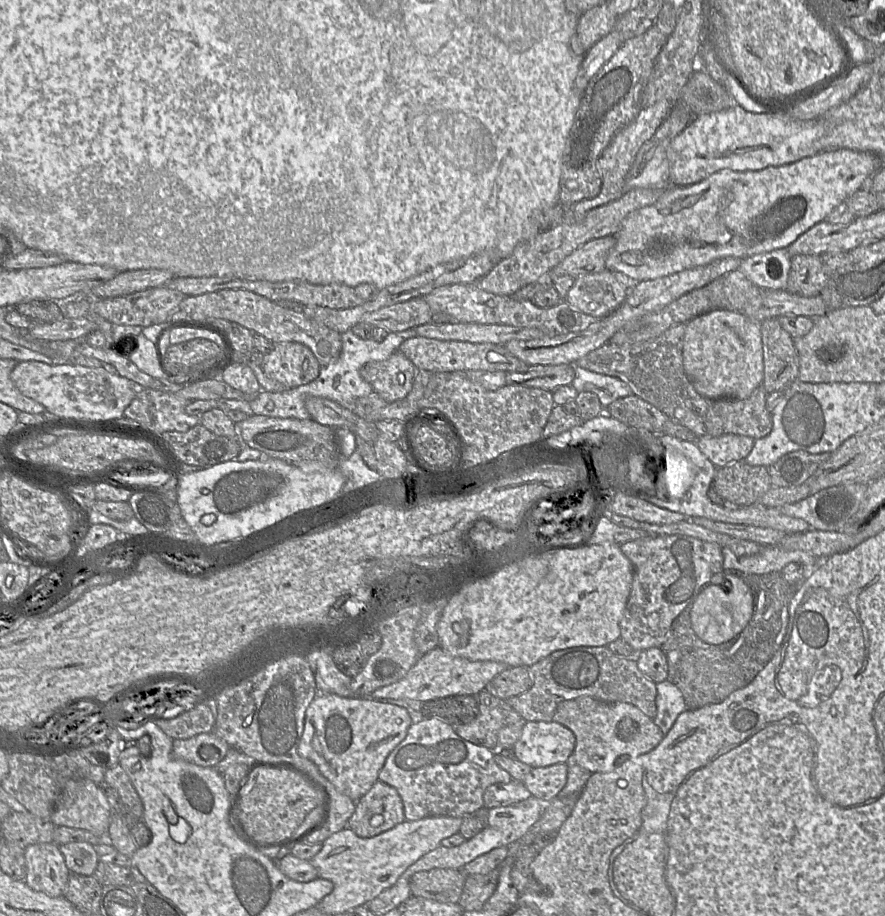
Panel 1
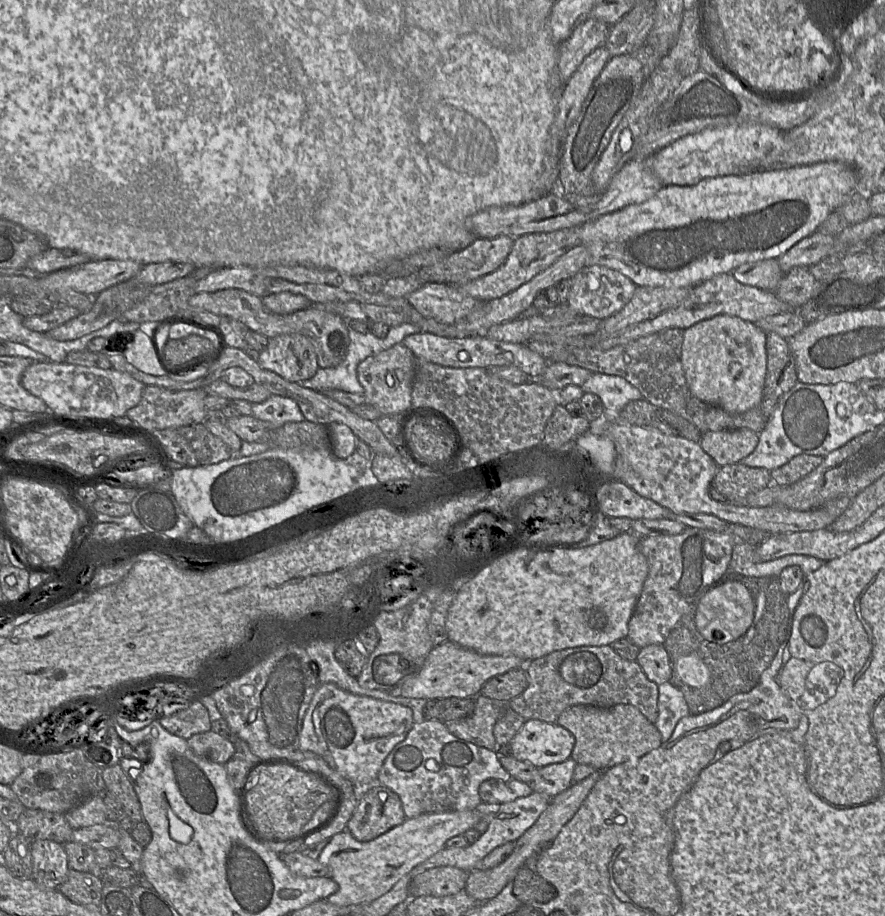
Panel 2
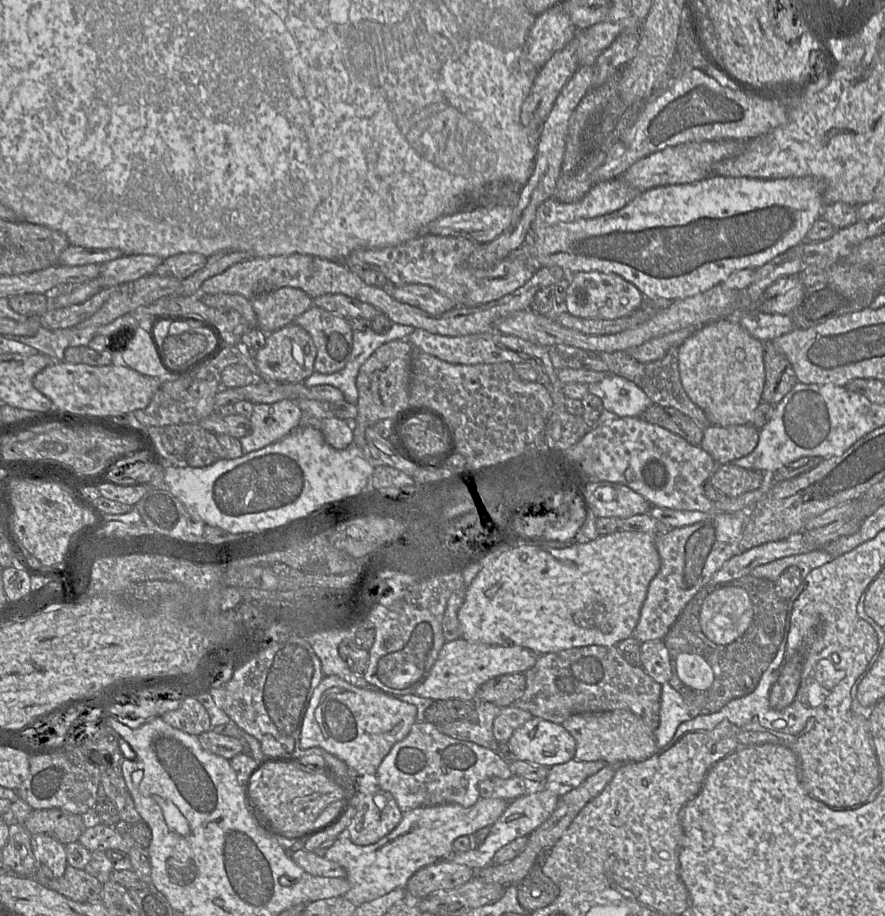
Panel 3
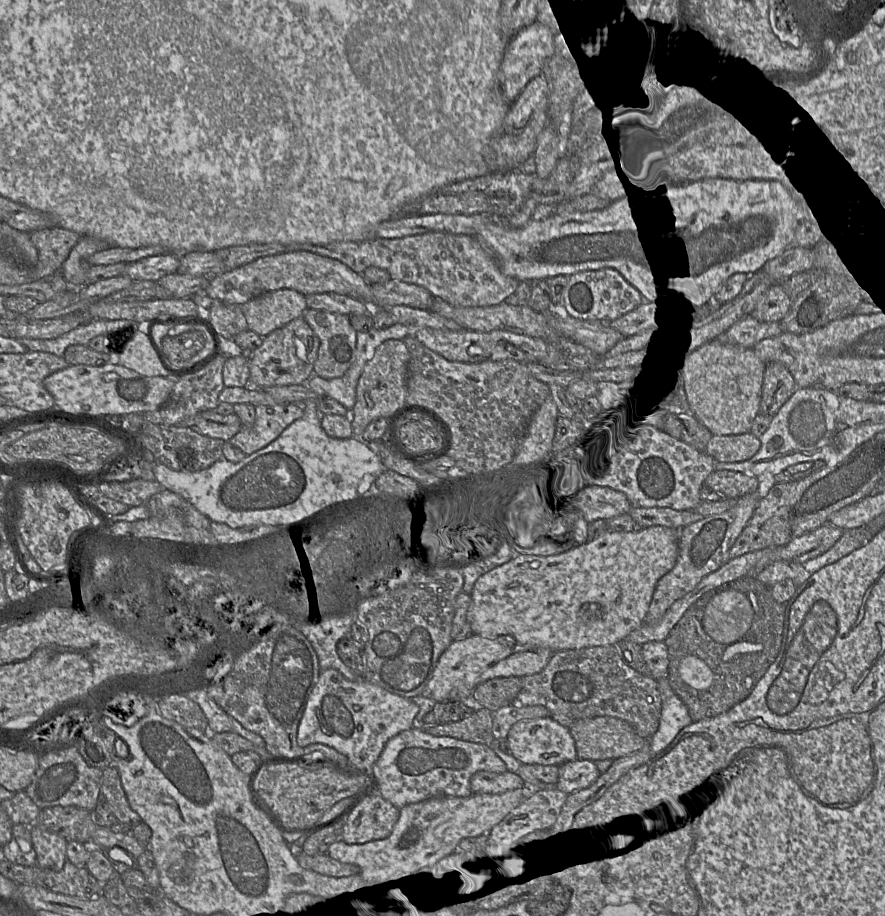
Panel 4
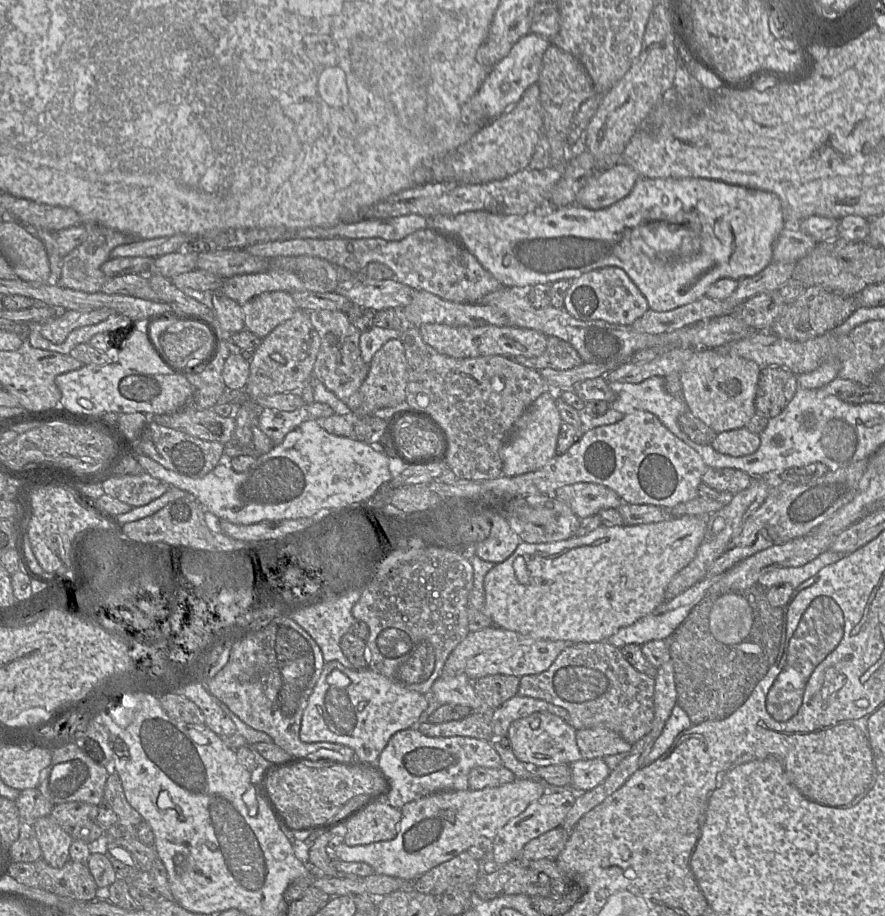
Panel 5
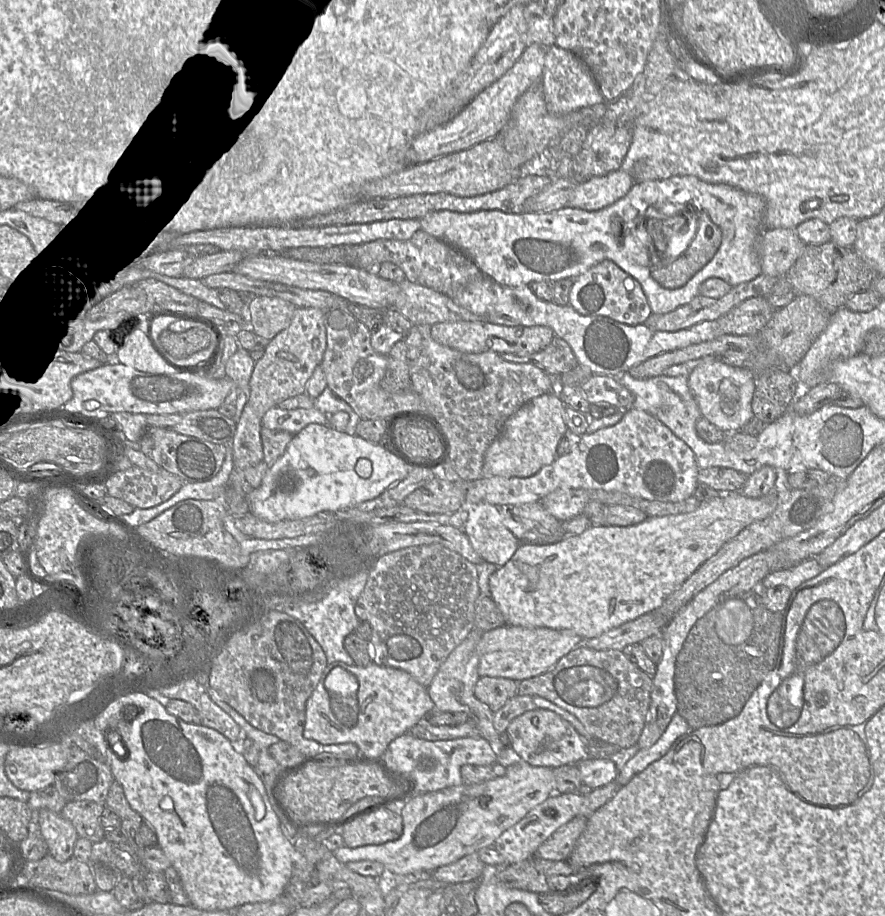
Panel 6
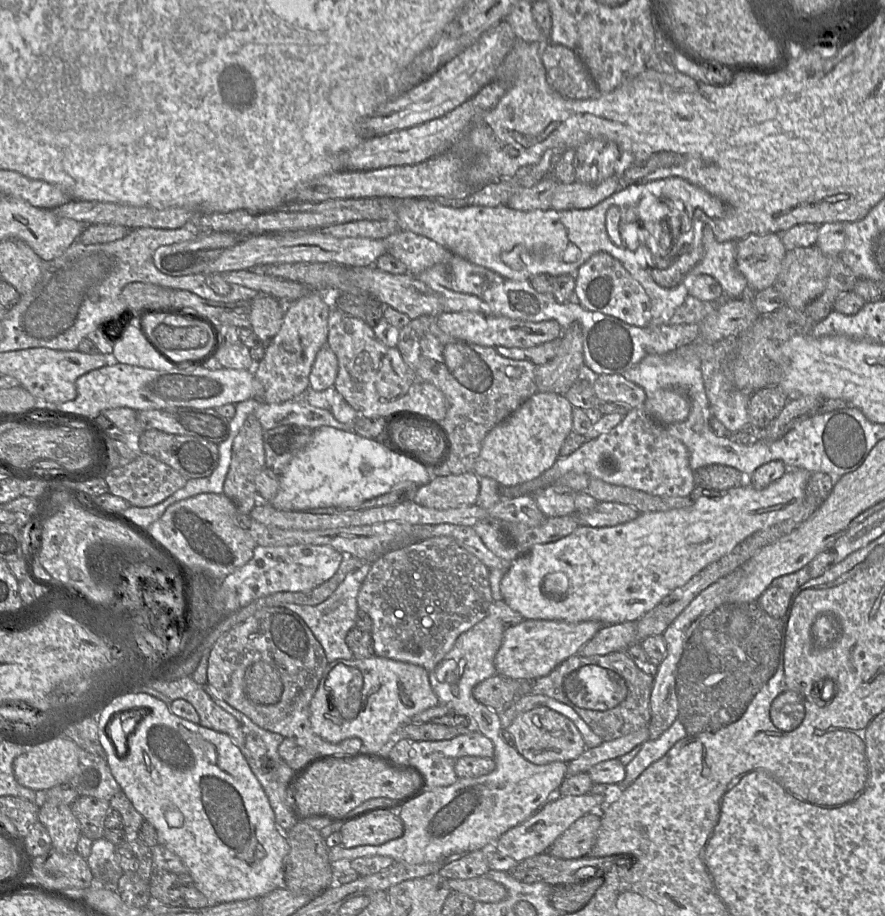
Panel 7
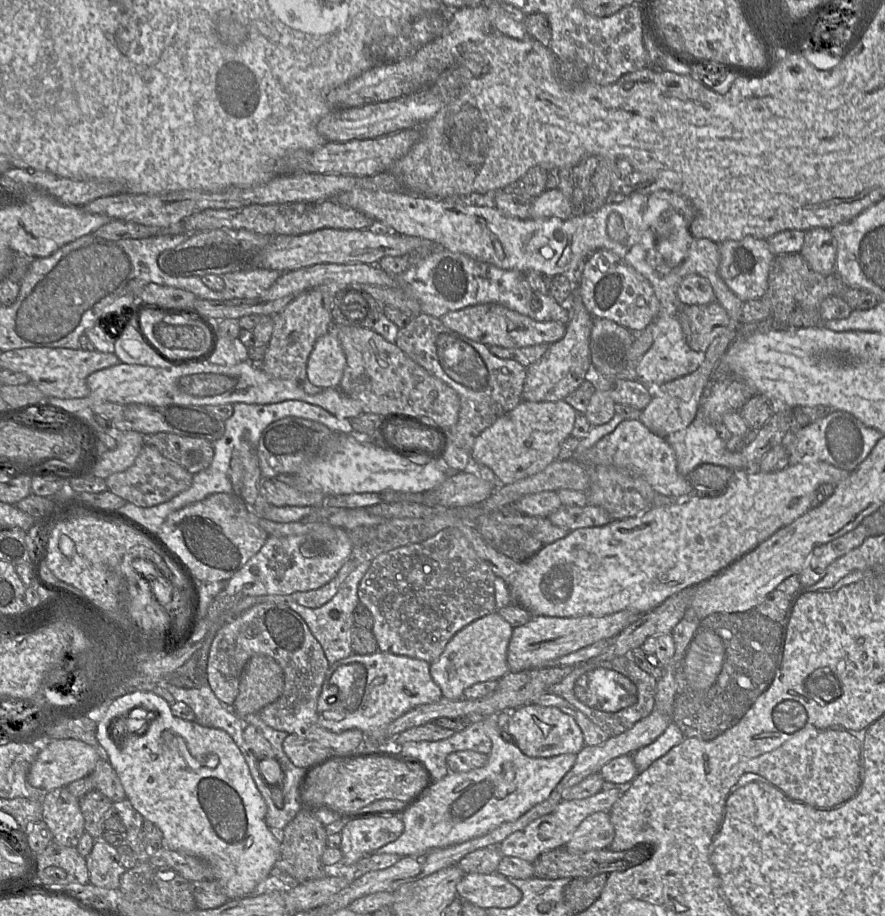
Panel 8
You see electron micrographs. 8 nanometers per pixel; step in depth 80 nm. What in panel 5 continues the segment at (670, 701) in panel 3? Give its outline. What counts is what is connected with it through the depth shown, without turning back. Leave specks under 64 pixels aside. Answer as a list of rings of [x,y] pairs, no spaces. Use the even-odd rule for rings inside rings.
[[[676,704],[672,709],[671,715],[666,721],[660,736],[647,755],[645,765],[660,758],[670,748],[676,736],[682,731],[689,729],[691,725],[695,724],[692,724],[686,712]]]

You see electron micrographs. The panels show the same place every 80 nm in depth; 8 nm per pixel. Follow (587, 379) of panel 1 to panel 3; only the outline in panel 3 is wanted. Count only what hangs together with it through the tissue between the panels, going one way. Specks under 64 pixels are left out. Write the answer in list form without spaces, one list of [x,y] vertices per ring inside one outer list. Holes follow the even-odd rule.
[[[607,375],[599,382],[588,385],[588,392],[600,398],[603,408],[621,417],[641,417],[642,413],[653,404],[645,392],[635,383],[617,375]]]

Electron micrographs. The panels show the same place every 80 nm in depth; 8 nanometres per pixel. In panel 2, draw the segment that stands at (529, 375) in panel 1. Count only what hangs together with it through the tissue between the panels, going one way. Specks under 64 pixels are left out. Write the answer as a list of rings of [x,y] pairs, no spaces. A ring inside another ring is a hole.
[[[548,362],[542,375],[529,381],[538,381],[549,390],[558,392],[568,385],[581,386],[591,375],[591,371],[581,367],[564,362]]]

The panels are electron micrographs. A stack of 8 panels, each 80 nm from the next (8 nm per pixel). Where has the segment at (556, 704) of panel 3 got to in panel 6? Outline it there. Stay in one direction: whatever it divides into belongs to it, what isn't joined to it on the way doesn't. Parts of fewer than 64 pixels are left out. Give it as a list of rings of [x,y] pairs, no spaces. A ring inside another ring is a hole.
[[[582,644],[546,673],[520,681],[517,694],[547,699],[573,714],[592,740],[625,749],[635,745],[642,734],[652,684],[653,677],[632,663],[621,650],[594,650]]]

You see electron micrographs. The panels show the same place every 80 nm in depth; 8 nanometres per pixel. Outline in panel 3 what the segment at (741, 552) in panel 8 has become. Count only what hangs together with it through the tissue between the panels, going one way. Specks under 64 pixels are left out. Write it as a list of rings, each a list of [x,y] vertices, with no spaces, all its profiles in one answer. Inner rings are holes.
[[[618,530],[609,535],[601,535],[590,542],[574,544],[565,548],[531,545],[505,548],[494,558],[484,562],[484,568],[466,588],[464,602],[458,611],[458,620],[462,630],[461,638],[487,645],[520,646],[538,655],[591,645],[616,646],[620,641],[633,635],[647,596],[649,584],[659,572],[660,557],[655,546],[655,536],[657,535]]]

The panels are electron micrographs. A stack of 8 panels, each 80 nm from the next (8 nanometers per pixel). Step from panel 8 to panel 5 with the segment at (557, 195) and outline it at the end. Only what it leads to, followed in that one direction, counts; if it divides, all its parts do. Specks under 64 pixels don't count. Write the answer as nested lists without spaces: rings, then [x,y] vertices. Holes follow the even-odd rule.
[[[619,162],[593,175],[579,191],[576,204],[593,210],[606,208],[625,198],[639,178],[632,167]]]

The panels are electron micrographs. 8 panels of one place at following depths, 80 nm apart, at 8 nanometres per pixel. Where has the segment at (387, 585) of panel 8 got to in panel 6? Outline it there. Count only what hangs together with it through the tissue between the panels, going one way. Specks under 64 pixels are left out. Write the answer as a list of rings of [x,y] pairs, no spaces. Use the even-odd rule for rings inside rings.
[[[441,544],[402,548],[376,557],[365,587],[355,604],[360,620],[371,625],[371,662],[409,673],[429,687],[450,653],[474,629],[475,602],[480,596],[476,565]]]

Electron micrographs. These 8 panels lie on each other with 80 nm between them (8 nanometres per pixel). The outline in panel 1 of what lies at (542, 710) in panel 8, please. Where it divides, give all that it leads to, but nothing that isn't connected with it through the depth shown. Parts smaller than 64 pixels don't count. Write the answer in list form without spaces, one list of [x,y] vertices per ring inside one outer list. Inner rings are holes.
[[[527,721],[511,754],[532,768],[538,768],[568,763],[575,745],[575,734],[561,723]]]

